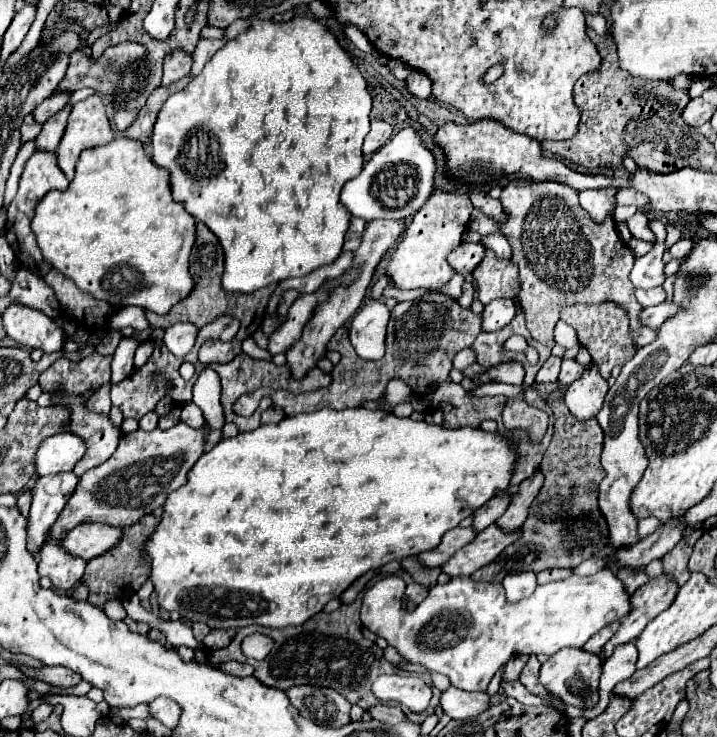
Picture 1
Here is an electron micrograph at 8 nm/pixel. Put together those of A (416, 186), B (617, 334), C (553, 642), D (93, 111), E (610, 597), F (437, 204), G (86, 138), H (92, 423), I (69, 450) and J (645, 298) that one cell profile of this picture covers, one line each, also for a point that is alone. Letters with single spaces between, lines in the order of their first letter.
A
B
C E
D G
F
H
I
J

